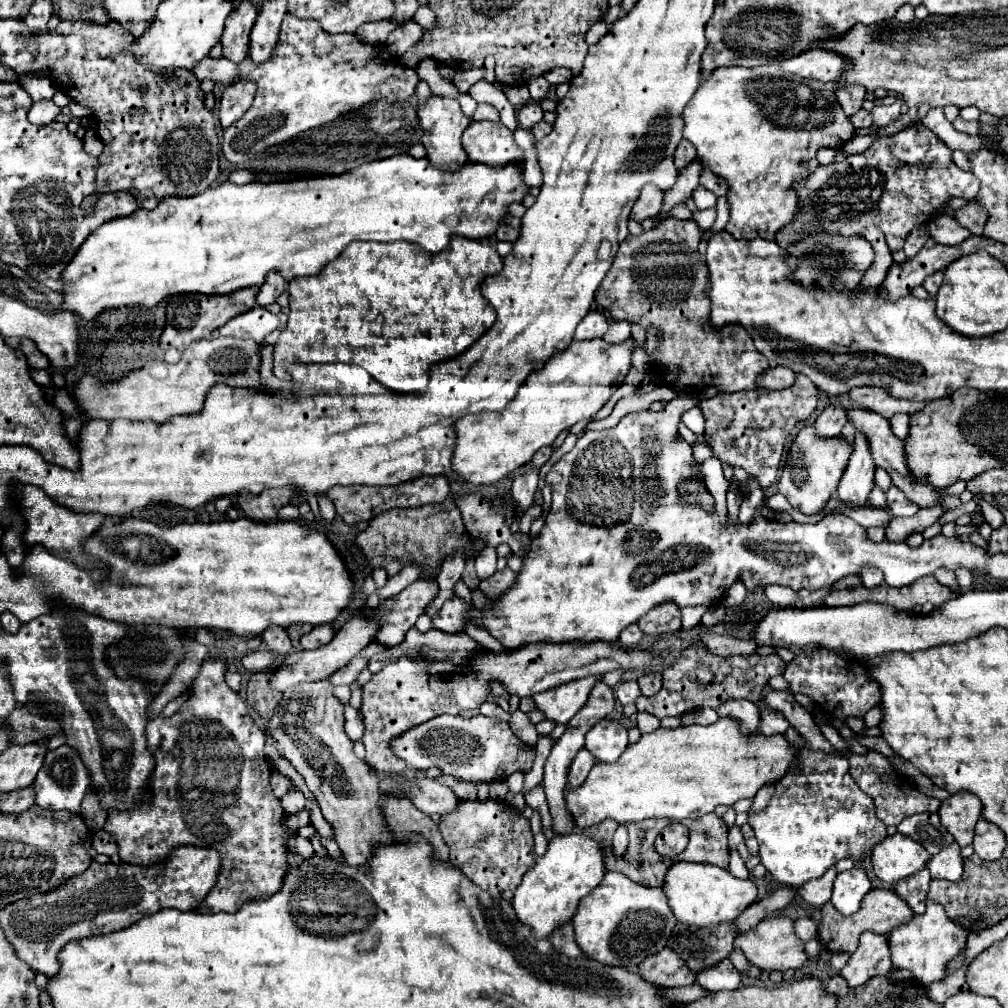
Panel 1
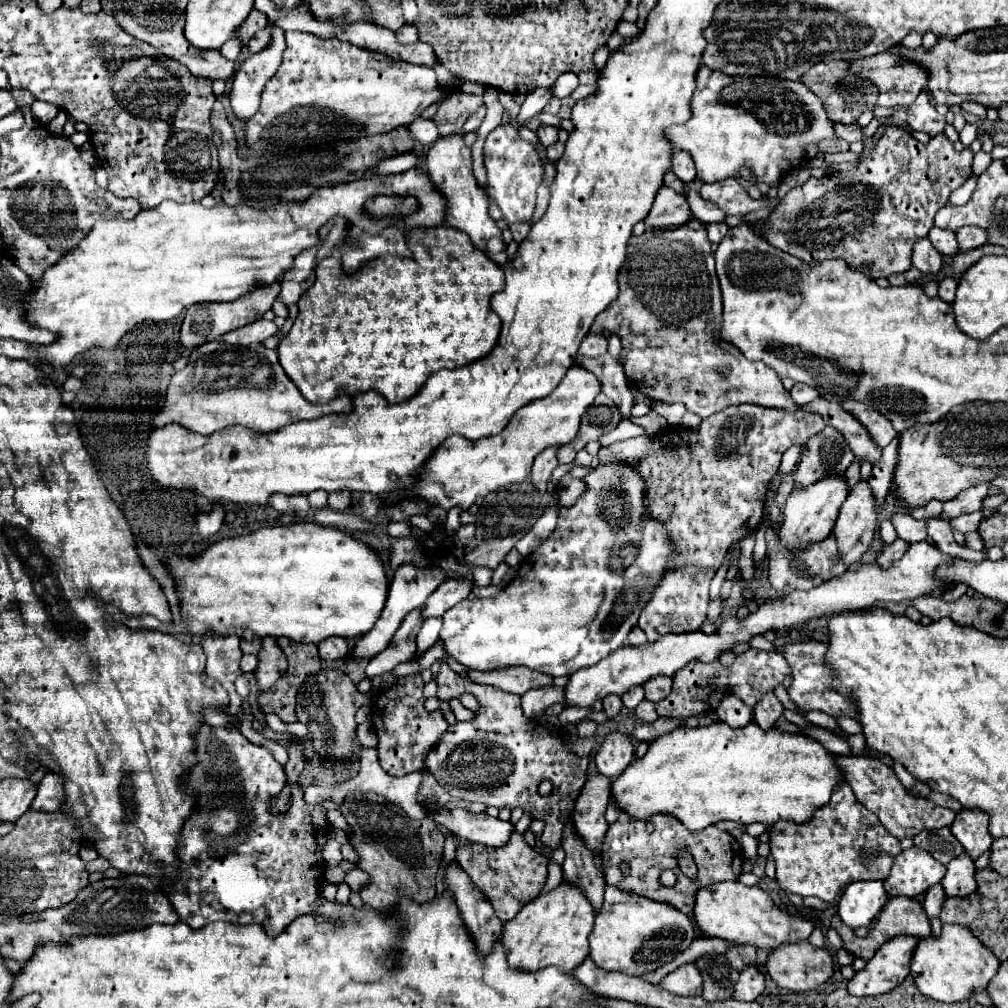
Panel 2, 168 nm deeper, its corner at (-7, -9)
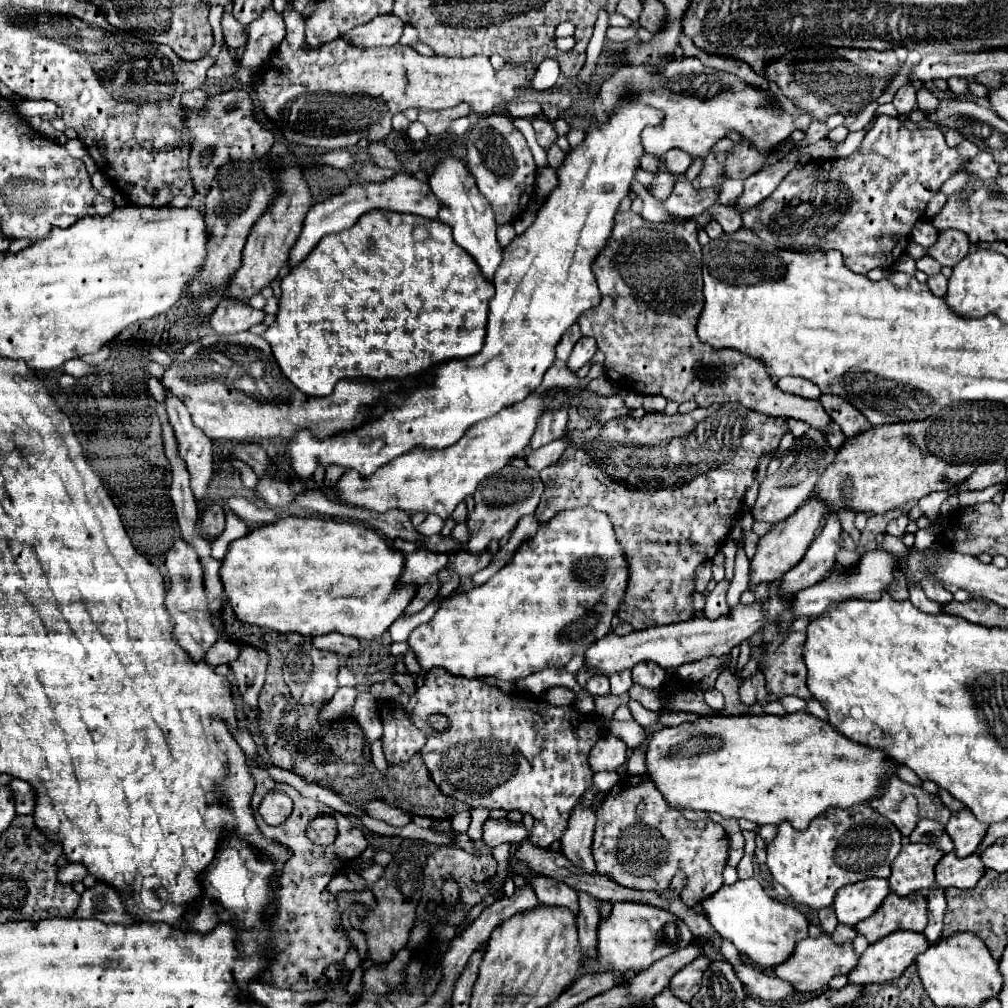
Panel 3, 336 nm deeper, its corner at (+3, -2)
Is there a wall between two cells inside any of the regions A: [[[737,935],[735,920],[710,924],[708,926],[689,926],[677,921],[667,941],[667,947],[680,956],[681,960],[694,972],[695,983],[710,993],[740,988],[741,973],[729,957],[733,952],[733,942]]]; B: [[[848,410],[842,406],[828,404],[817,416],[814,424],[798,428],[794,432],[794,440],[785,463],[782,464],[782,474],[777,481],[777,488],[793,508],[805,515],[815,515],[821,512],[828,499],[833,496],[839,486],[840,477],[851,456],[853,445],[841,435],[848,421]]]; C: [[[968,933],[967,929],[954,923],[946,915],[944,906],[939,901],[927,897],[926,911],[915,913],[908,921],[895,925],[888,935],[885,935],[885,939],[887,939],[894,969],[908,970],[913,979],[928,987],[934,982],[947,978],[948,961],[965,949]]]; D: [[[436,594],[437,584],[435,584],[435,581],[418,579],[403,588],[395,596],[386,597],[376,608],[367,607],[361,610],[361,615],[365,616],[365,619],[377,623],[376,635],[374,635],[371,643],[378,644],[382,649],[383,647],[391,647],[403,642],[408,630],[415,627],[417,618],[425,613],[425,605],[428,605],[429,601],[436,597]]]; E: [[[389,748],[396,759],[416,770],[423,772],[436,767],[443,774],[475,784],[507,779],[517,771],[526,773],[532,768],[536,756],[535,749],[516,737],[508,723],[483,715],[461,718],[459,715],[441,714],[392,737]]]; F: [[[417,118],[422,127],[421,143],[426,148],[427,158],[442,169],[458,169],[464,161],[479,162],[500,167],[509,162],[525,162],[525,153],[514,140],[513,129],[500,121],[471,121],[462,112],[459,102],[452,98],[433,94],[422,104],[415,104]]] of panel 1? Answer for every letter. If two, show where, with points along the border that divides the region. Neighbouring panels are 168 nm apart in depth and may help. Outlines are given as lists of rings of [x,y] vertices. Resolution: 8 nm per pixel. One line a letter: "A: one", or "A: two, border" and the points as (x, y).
A: two, border (728, 958), (724, 957), (695, 974)
B: two, border (813, 424), (818, 434), (824, 436), (840, 435)
C: one
D: one
E: one
F: two, border (471, 121), (460, 136), (461, 146), (469, 160)

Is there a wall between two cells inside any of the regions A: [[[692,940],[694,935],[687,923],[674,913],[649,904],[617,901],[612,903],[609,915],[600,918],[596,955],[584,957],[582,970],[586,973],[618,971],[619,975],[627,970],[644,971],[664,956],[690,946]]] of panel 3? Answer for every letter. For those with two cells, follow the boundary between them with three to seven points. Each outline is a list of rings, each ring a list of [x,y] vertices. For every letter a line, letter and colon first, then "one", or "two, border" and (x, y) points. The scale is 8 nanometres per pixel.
A: one

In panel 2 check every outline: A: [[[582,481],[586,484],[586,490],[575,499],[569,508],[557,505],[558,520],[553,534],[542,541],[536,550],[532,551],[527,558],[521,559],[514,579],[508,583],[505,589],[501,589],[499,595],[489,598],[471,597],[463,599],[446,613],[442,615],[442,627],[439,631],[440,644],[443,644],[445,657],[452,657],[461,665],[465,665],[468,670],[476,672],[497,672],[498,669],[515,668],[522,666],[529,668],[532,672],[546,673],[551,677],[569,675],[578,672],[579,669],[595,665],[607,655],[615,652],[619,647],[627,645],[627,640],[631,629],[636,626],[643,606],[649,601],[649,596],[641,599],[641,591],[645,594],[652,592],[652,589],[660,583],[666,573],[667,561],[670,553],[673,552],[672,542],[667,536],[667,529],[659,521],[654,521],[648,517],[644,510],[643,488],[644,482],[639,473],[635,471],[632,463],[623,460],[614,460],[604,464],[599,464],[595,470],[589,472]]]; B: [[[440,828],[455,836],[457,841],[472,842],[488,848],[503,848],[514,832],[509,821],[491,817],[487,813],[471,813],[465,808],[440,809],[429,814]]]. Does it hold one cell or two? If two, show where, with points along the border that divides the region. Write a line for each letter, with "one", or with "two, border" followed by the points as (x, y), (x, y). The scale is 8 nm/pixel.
A: one
B: one

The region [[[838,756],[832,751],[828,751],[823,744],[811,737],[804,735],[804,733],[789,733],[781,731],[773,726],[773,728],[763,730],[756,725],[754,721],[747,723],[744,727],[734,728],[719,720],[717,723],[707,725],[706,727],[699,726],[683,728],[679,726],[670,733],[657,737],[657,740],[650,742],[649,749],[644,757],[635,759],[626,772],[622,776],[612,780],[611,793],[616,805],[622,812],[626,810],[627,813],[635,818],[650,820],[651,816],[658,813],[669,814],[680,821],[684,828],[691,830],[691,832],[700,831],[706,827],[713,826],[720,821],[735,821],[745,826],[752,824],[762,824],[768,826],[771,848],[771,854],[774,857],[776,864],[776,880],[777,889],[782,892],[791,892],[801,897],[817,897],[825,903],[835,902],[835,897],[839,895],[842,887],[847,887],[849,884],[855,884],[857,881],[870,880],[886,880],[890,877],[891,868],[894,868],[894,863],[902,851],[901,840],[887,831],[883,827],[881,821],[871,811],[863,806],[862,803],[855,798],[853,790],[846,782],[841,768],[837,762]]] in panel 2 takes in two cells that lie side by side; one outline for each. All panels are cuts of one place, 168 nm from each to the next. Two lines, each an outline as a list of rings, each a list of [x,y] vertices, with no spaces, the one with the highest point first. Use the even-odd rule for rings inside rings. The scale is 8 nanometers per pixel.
[[[721,720],[694,729],[679,726],[650,742],[646,755],[635,759],[622,776],[612,780],[611,793],[621,812],[626,810],[633,817],[646,821],[658,813],[669,814],[691,832],[725,820],[745,826],[762,824],[768,828],[778,821],[806,824],[818,809],[828,804],[838,785],[846,782],[837,758],[836,753],[804,733],[789,733],[774,726],[763,730],[754,721],[739,728]]]
[[[848,782],[838,785],[825,807],[811,821],[796,824],[778,821],[768,828],[771,854],[776,864],[777,889],[801,897],[817,897],[835,902],[842,887],[857,881],[886,880],[902,851],[901,840],[887,831],[881,821],[855,798]]]

